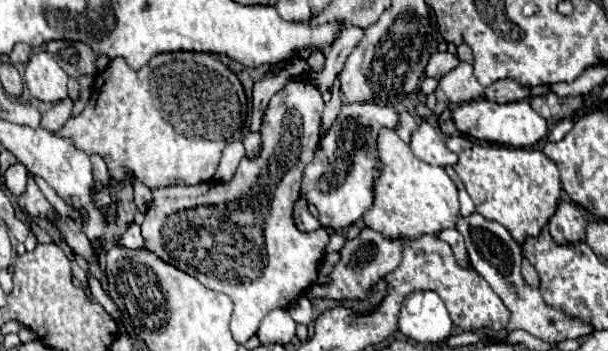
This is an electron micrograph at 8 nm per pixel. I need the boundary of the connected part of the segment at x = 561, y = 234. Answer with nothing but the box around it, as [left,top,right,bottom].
[549,202,585,244]

